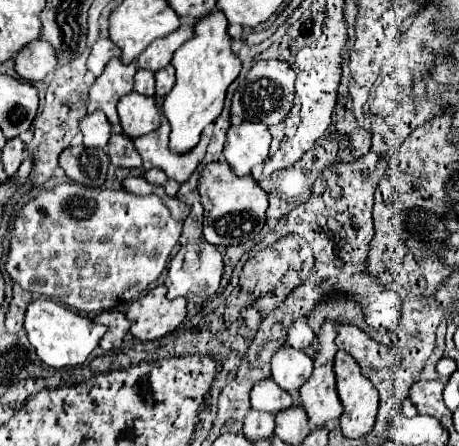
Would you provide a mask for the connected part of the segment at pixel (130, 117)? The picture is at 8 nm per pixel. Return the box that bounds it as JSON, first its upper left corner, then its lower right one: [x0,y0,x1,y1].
[118,93,160,139]

